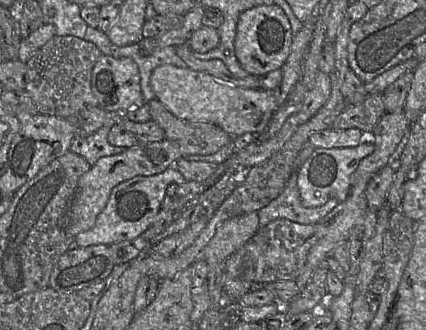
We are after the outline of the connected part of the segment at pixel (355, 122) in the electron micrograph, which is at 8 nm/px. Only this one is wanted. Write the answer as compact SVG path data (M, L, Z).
M375 94L364 101L347 106L332 123L334 130L357 128L373 132L374 127L386 113L382 94Z

